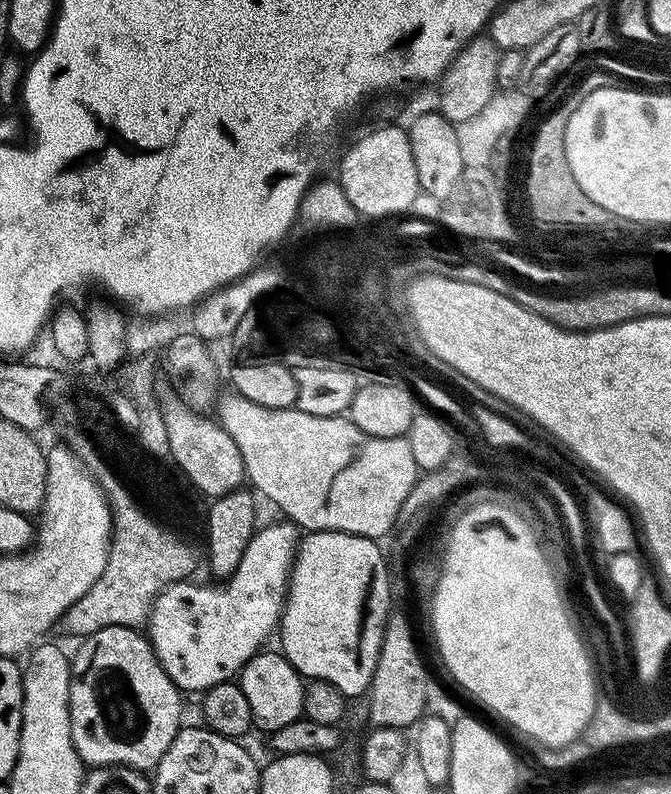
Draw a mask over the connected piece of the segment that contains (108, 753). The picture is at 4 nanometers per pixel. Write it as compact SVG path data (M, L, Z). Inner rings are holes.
M106 626L102 630L93 632L91 636L83 637L81 649L71 657L72 662L72 681L70 682L70 702L68 707L72 709L72 741L78 750L80 759L88 766L103 766L106 764L120 764L124 768L134 768L137 772L147 773L155 769L159 764L162 754L174 742L176 733L182 727L180 721L180 699L182 693L177 688L175 682L168 677L166 670L156 661L156 654L153 645L144 636L139 636L136 628L123 628L122 626Z

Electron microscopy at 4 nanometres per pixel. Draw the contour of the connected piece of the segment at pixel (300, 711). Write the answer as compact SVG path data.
M261 650L251 656L238 673L238 683L250 702L252 723L264 734L271 734L304 716L304 685L296 667L279 651Z

